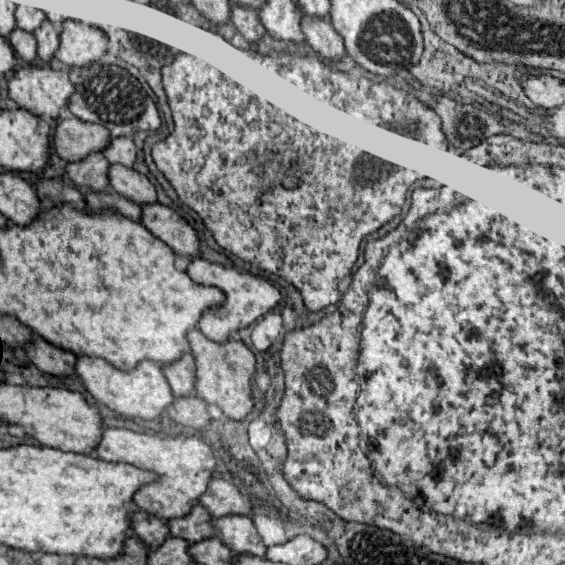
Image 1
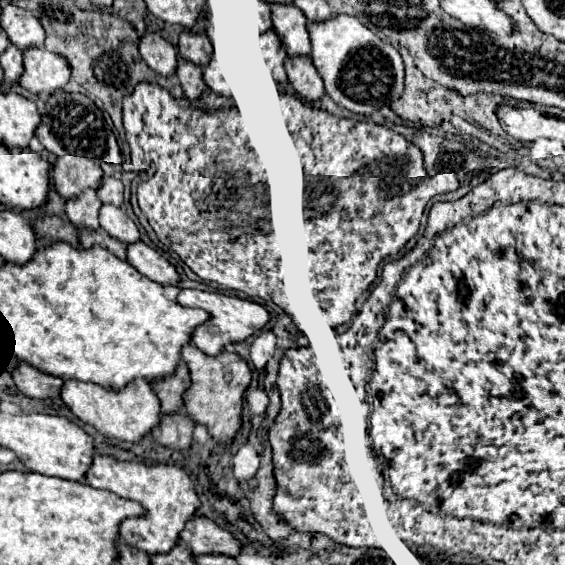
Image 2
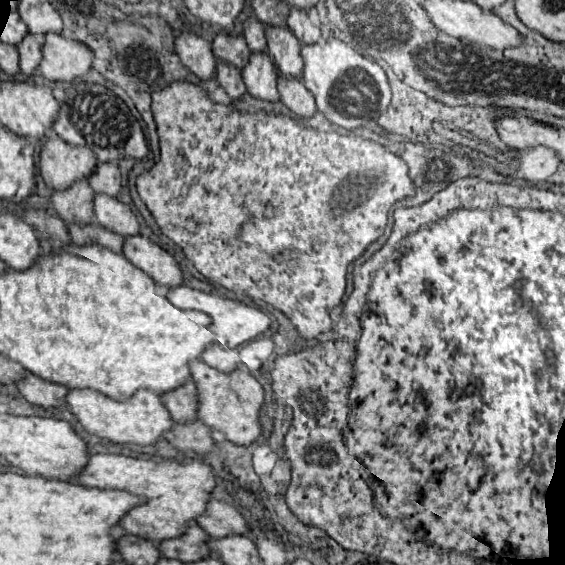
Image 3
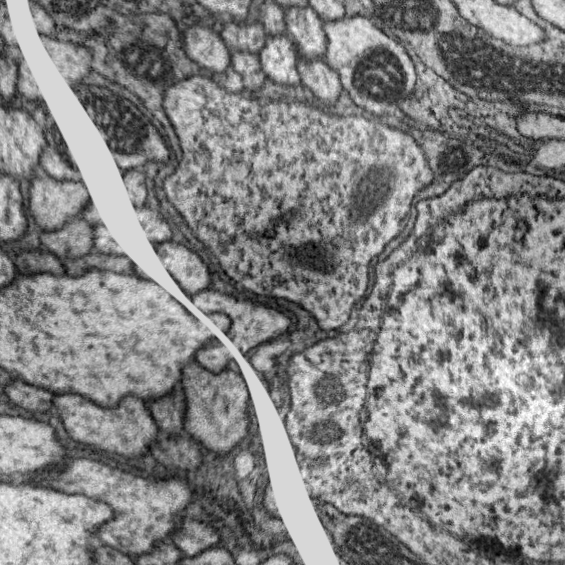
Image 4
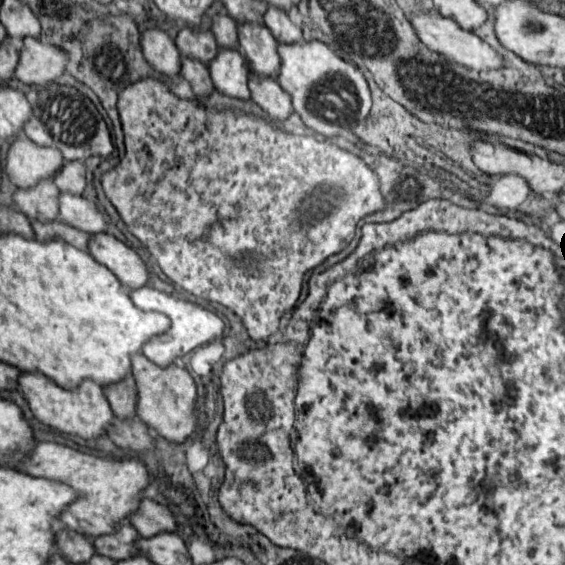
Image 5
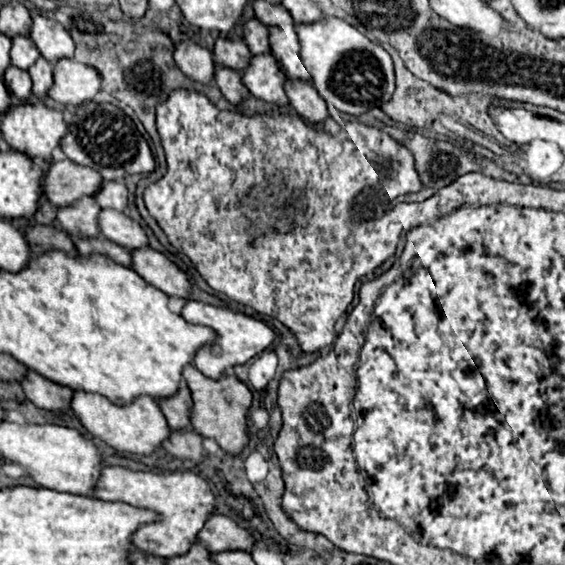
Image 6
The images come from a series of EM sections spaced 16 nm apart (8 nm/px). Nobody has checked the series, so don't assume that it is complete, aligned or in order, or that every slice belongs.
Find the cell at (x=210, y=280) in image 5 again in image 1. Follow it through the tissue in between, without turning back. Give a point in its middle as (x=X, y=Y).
(x=236, y=137)

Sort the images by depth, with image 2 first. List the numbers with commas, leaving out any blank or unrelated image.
2, 6, 1, 3, 5, 4

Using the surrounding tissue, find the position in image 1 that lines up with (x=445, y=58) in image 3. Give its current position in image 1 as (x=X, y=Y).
(x=475, y=13)

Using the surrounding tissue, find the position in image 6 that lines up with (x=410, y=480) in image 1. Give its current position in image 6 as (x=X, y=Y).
(x=409, y=514)

